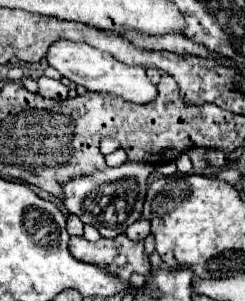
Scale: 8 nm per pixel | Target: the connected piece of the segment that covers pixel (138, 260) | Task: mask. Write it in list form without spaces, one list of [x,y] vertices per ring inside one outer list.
[[[125,234],[117,238],[101,238],[97,242],[73,236],[69,250],[75,258],[101,266],[123,280],[129,280],[131,274],[151,274],[149,258],[143,252],[143,242],[133,242]]]

